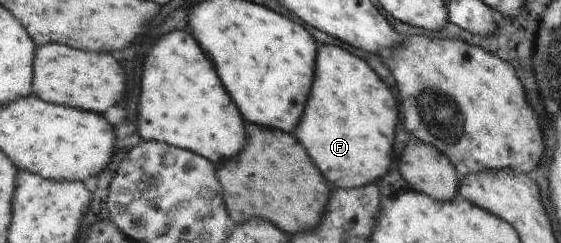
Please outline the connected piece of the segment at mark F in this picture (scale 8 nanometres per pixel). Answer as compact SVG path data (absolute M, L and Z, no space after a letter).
M320 44L317 54L315 80L307 104L307 114L303 114L293 134L303 146L314 165L323 170L323 176L332 188L352 189L377 184L391 168L395 126L397 126L397 106L395 98L385 86L385 82L361 58L339 46Z

